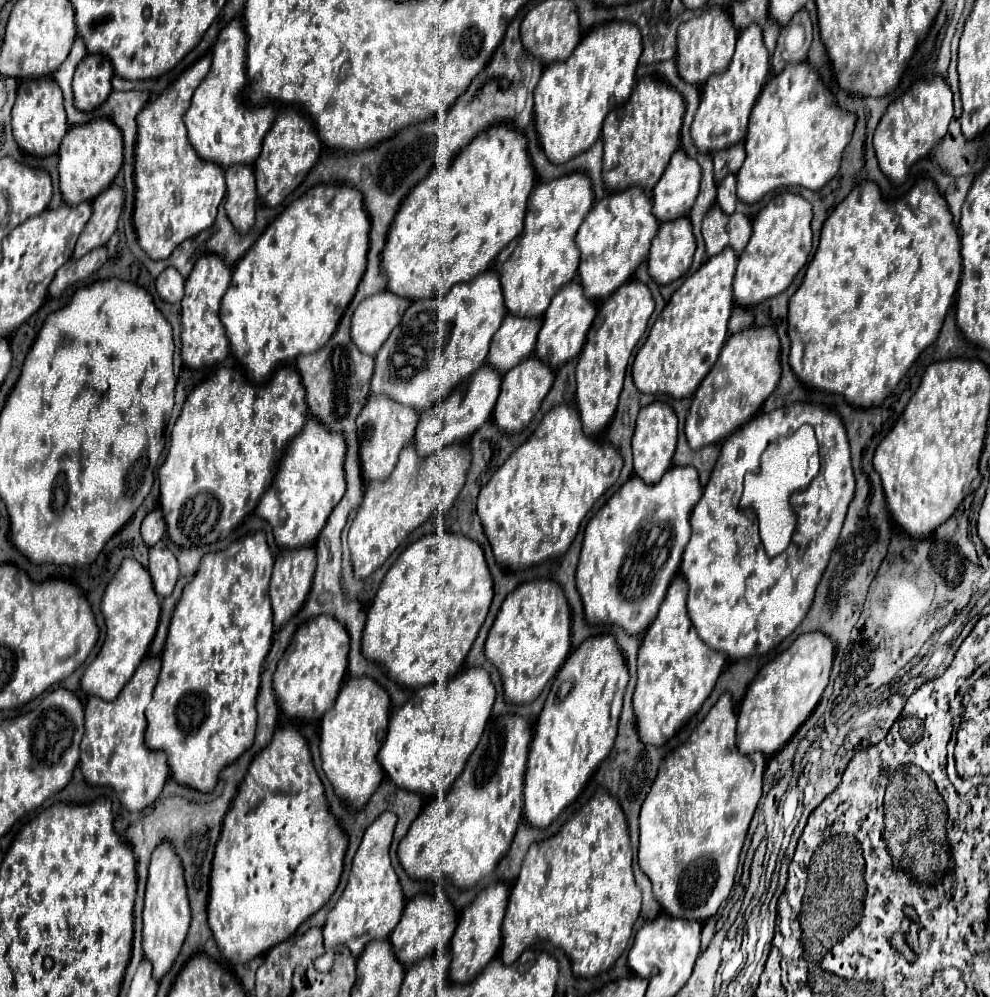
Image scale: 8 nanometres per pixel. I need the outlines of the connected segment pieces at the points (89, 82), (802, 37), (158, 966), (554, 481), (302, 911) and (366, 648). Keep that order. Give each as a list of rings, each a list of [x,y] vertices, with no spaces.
[[[86,55],[74,73],[74,107],[78,111],[92,111],[112,93],[114,69],[104,55]]]
[[[802,9],[780,31],[778,45],[772,55],[772,71],[778,75],[788,63],[806,61],[810,43],[812,43],[812,23],[808,13]]]
[[[160,843],[160,847],[156,847],[152,855],[150,875],[146,885],[146,903],[142,915],[144,915],[144,931],[142,931],[144,959],[152,963],[152,975],[156,981],[160,981],[174,965],[190,927],[190,905],[186,895],[184,869],[178,855],[168,843]]]
[[[558,405],[546,413],[540,427],[504,461],[502,467],[498,467],[478,495],[478,515],[492,545],[496,563],[504,569],[520,571],[550,557],[564,555],[574,541],[584,515],[592,509],[596,499],[618,481],[620,469],[622,457],[610,443],[604,443],[602,447],[584,435],[580,415],[574,405]]]
[[[280,727],[252,761],[216,845],[208,925],[220,955],[230,963],[244,963],[288,939],[334,893],[346,845],[348,839],[328,809],[306,739],[296,727]]]
[[[426,535],[412,543],[386,573],[370,609],[362,635],[362,651],[370,661],[380,663],[386,673],[404,689],[428,683],[444,683],[464,667],[464,659],[486,619],[492,603],[492,577],[482,547],[464,535]]]

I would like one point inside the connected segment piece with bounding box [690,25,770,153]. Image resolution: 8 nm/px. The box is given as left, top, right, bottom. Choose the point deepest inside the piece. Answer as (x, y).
(721, 121)

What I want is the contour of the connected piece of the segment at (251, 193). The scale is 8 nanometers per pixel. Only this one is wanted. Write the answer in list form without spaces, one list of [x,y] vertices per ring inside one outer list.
[[[232,165],[226,169],[226,215],[240,231],[246,235],[254,225],[256,213],[256,181],[250,165]]]

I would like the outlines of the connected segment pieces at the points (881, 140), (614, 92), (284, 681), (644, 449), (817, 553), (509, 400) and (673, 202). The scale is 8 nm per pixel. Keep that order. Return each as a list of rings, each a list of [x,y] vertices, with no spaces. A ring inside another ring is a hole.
[[[942,77],[928,81],[918,81],[908,93],[892,101],[882,115],[874,133],[874,151],[880,171],[894,183],[906,183],[910,167],[924,159],[948,133],[948,123],[952,119],[952,91]]]
[[[610,21],[582,37],[572,59],[544,69],[534,91],[534,125],[540,147],[552,163],[570,161],[600,137],[602,121],[610,113],[614,98],[617,104],[623,104],[632,93],[640,55],[642,37],[638,27],[628,21]]]
[[[318,615],[308,619],[294,633],[288,649],[278,661],[274,673],[274,695],[288,719],[300,721],[320,721],[324,711],[332,707],[336,691],[340,691],[346,667],[348,667],[350,637],[346,629],[328,615]]]
[[[654,401],[638,413],[636,429],[632,437],[632,451],[634,451],[634,473],[644,479],[648,485],[654,485],[662,479],[662,475],[672,465],[672,455],[678,441],[678,419],[670,405],[662,401]]]
[[[794,403],[770,413],[760,413],[730,435],[692,511],[692,537],[680,563],[680,573],[688,583],[688,615],[704,643],[724,653],[730,661],[738,661],[764,655],[790,635],[812,605],[814,591],[836,547],[852,497],[854,473],[850,449],[842,419],[836,411],[812,403]],[[802,423],[812,425],[816,431],[820,473],[810,489],[804,491],[804,501],[798,501],[798,525],[790,547],[774,557],[770,565],[764,565],[764,547],[758,541],[756,515],[754,511],[738,509],[744,475],[760,469],[760,457],[770,443],[794,433]]]
[[[530,355],[526,361],[512,367],[512,371],[508,371],[502,377],[502,391],[494,407],[494,423],[498,431],[506,435],[522,433],[538,413],[540,403],[548,395],[552,383],[554,383],[554,371],[546,363],[542,363],[536,355]]]
[[[678,149],[652,191],[652,213],[656,219],[664,223],[668,219],[686,217],[698,197],[700,177],[700,165],[690,159],[684,149]]]

